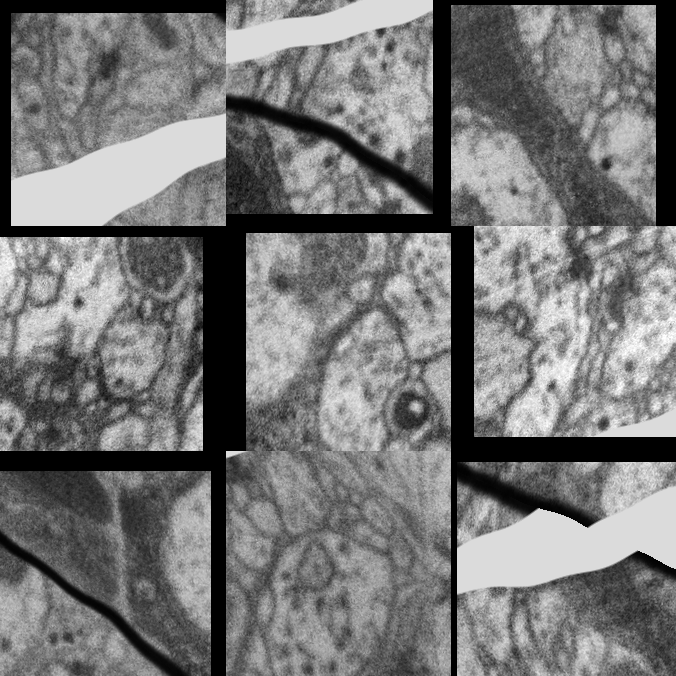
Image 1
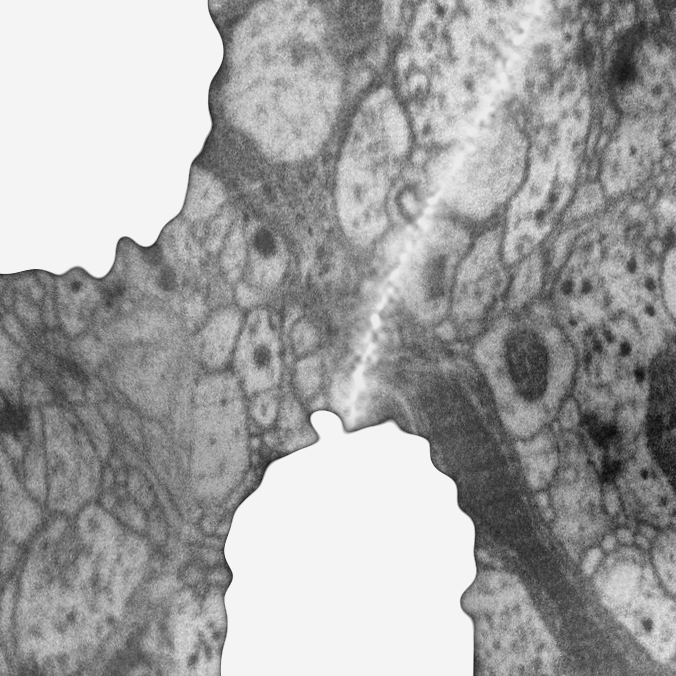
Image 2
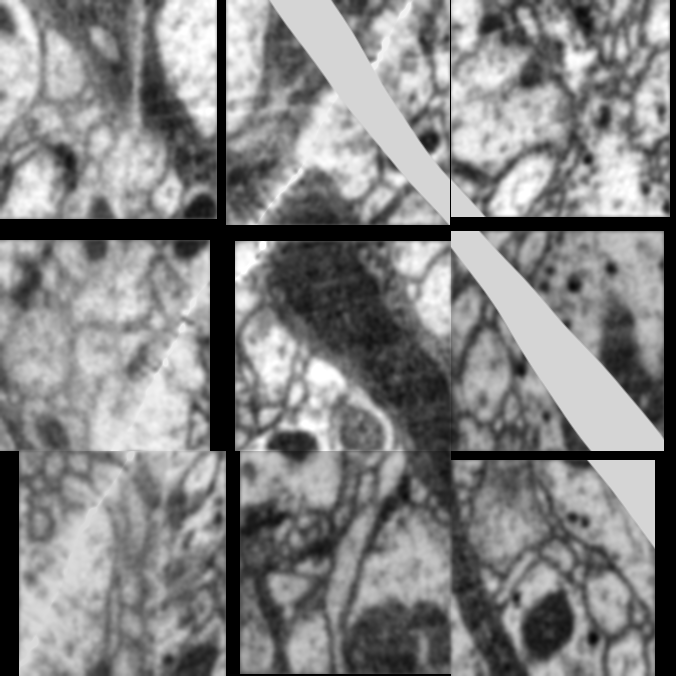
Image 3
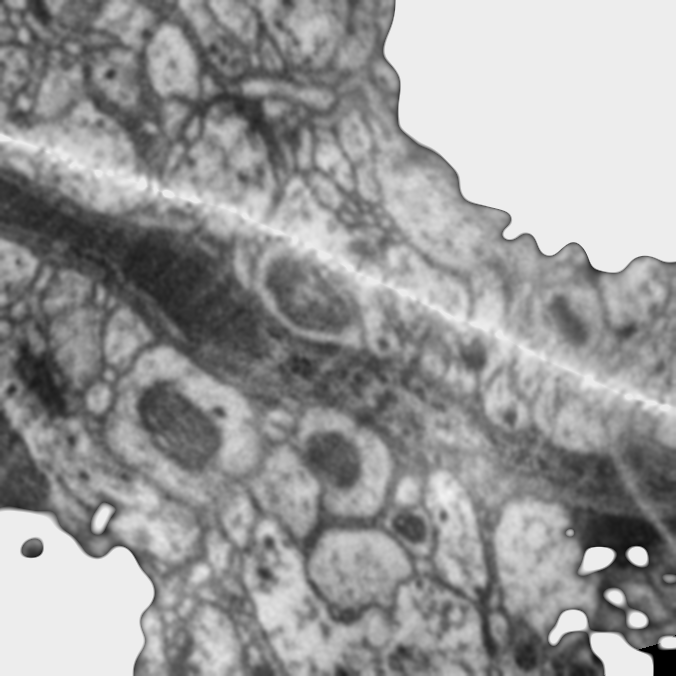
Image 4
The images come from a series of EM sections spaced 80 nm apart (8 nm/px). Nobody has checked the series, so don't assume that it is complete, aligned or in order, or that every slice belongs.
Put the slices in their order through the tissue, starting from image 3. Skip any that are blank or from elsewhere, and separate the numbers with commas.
3, 1, 2, 4

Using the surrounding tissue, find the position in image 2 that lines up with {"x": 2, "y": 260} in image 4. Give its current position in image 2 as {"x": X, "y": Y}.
{"x": 630, "y": 588}

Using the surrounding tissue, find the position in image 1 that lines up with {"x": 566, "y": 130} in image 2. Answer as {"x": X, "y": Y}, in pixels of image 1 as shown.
{"x": 565, "y": 337}

